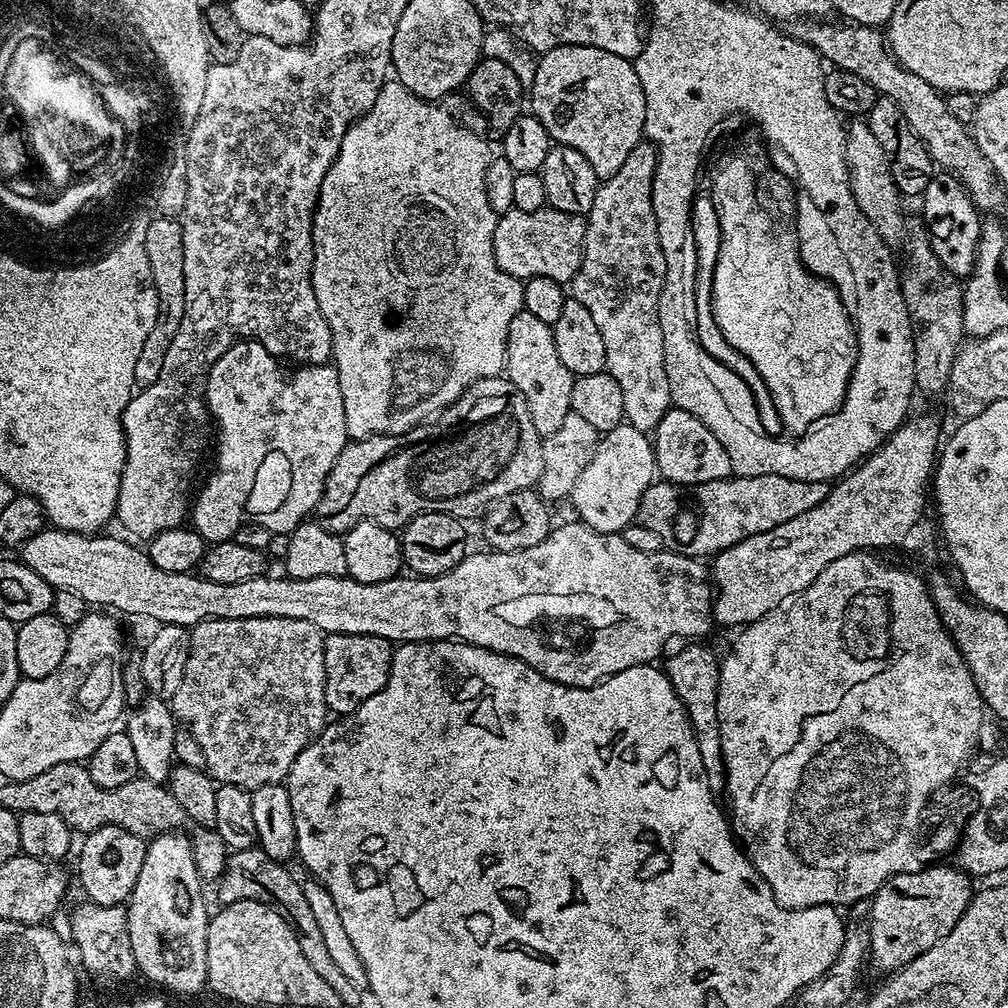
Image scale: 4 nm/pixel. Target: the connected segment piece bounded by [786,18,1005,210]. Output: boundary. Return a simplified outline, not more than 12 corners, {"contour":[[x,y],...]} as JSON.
{"contour":[[801,18],[786,32],[895,102],[977,209],[1005,189],[971,131],[899,64],[880,28]]}

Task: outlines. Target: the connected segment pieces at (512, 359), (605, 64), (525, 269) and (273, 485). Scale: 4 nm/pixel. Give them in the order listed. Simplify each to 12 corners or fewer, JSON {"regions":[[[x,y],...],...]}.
{"regions":[[[523,310],[504,372],[534,430],[554,434],[572,411],[574,377],[551,324]],[[581,44],[537,60],[531,115],[597,181],[645,139],[635,63]],[[513,208],[494,258],[521,282],[567,285],[584,258],[584,216]],[[237,340],[208,372],[205,542],[291,534],[350,442],[335,367]]]}

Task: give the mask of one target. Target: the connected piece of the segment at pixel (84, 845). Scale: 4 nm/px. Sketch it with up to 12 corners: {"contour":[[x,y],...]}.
{"contour":[[111,824],[78,844],[93,904],[123,905],[142,874],[145,837]]}

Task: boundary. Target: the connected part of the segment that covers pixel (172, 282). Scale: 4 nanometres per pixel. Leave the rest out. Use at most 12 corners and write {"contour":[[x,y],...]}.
{"contour":[[157,215],[146,262],[158,318],[134,366],[150,386],[186,310],[182,223]]}

